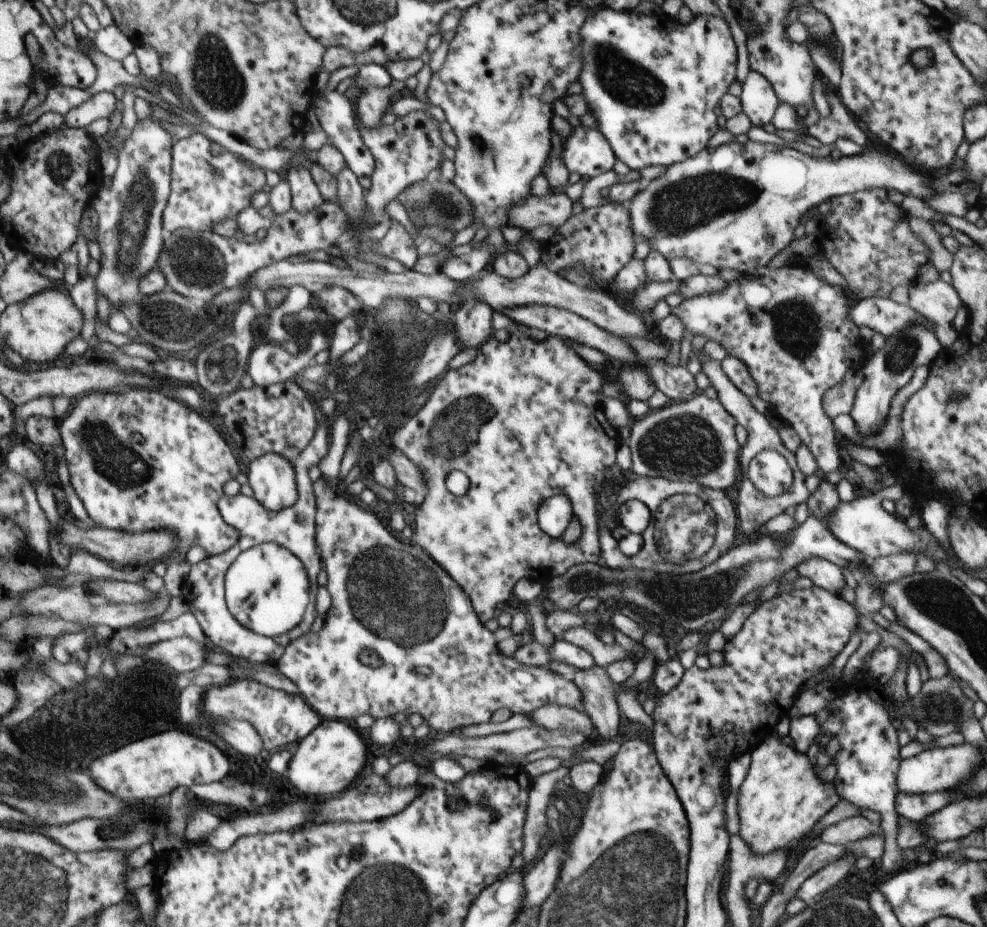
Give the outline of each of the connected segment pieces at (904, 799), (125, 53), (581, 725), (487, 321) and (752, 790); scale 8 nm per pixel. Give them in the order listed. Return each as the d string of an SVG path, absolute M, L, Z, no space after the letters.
M900 792L895 800L895 809L900 816L910 820L922 820L928 814L942 810L944 806L952 804L957 800L950 802L948 792L936 792L936 794L914 794L912 792Z
M116 24L111 25L97 33L95 46L104 54L118 60L128 58L134 54L140 45L130 38L124 29Z
M545 704L531 712L530 718L534 726L544 730L578 730L588 737L592 730L595 730L592 720L585 711L557 704Z
M468 298L454 314L454 328L458 336L460 351L476 348L492 332L492 308L478 298Z
M776 732L766 743L751 752L748 774L738 790L738 818L740 838L756 856L772 854L776 850L792 853L800 846L800 838L808 835L826 813L841 799L833 782L824 782L806 753L783 743Z

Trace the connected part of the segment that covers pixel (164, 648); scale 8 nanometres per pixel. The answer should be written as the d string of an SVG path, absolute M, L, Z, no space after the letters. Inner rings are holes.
M172 638L152 646L146 652L145 660L156 660L168 668L180 673L196 672L200 666L206 666L206 644L194 638Z

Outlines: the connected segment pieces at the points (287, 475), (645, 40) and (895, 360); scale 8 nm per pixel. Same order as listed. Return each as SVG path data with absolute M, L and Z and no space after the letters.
M271 453L249 467L250 485L255 497L272 511L286 510L298 504L300 486L294 461L280 453Z
M603 5L596 9L596 16L584 24L580 52L585 61L580 80L582 96L598 122L599 131L614 149L616 159L639 171L656 164L669 167L683 163L706 148L718 128L714 108L736 78L736 44L722 16L695 15L692 22L682 24L661 11L644 16Z
M910 326L908 330L892 338L884 338L882 350L869 355L861 368L863 382L858 387L852 410L849 412L854 420L855 430L862 436L878 435L890 418L891 403L898 392L911 382L920 366L931 365L942 350L936 335L931 329L922 326Z

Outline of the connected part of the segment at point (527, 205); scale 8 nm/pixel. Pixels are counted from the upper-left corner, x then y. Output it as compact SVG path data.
M550 192L545 196L530 195L524 203L508 212L508 225L532 232L541 226L562 226L573 214L574 202L565 192Z

